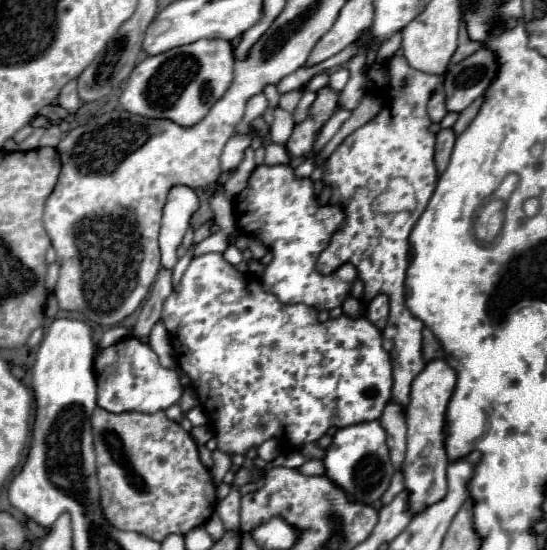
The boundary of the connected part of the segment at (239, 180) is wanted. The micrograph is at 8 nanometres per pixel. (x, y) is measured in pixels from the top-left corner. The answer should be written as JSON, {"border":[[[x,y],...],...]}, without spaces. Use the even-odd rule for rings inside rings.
{"border":[[[249,146],[249,148],[245,150],[245,158],[243,158],[243,162],[239,164],[237,172],[225,182],[225,192],[227,192],[229,198],[233,198],[233,196],[245,186],[251,170],[255,168],[255,158],[253,158],[253,154],[255,154],[255,150]]]}

